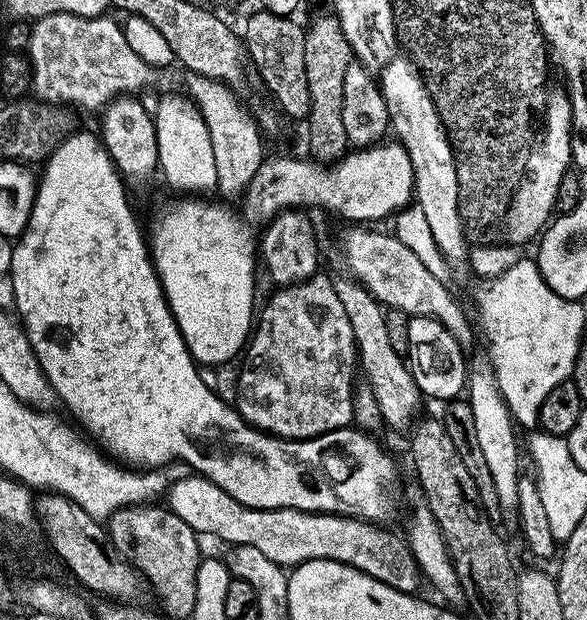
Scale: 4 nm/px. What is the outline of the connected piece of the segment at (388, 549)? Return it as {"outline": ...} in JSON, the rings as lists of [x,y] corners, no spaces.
{"outline":[[[202,476],[180,477],[169,490],[169,508],[189,528],[193,528],[200,536],[208,534],[211,538],[220,538],[223,542],[231,542],[232,547],[248,546],[257,548],[273,564],[284,568],[304,566],[307,562],[325,560],[326,562],[340,562],[359,570],[365,576],[373,576],[373,580],[381,580],[381,584],[389,584],[389,588],[397,588],[402,594],[418,595],[419,582],[421,583],[421,571],[415,563],[415,557],[411,555],[411,547],[402,537],[394,538],[382,525],[374,522],[365,522],[361,518],[342,518],[340,514],[310,514],[300,510],[254,510],[248,506],[242,506],[229,492],[217,488],[209,479]]]}

